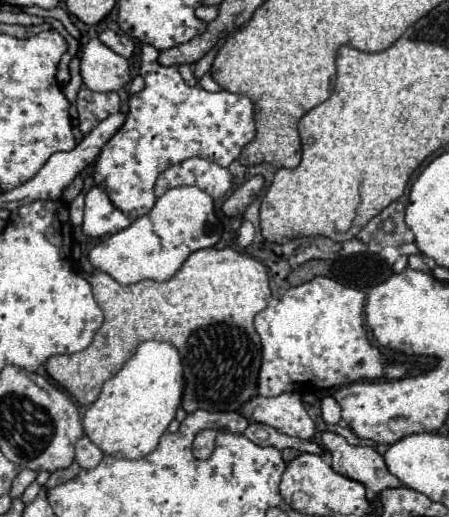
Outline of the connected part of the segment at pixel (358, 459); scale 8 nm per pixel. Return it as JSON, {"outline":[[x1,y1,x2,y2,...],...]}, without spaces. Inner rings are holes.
{"outline":[[325,431,321,439,323,439,325,449,333,457,331,467,349,479,363,483,367,487,369,501,373,501,387,487,401,487,403,485,395,475,391,475,387,471,383,455,375,447,349,445,341,435,337,435,333,431],[377,469,385,471,383,479,379,479,375,475]]}

